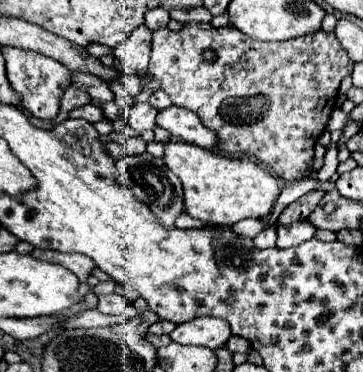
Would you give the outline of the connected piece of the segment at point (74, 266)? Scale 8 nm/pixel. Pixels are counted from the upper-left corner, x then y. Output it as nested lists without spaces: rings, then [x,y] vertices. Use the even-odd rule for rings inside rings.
[[[48,250],[48,262],[68,268],[70,272],[74,272],[80,278],[80,282],[86,282],[92,268],[96,266],[94,260],[90,260],[84,254],[64,254],[64,252],[54,252],[54,250]]]

